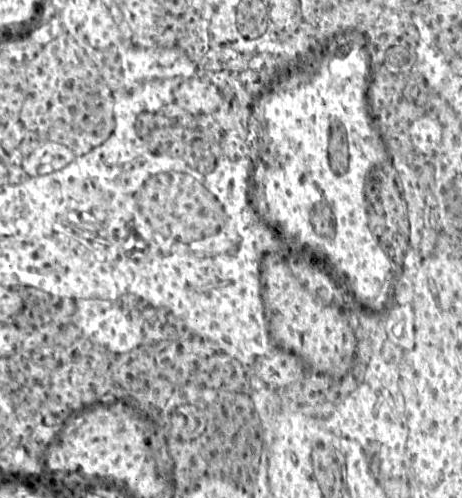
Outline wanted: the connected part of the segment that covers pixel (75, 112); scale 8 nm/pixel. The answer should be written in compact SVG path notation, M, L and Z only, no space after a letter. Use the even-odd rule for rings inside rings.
M65 30L41 47L33 60L16 68L24 68L26 77L26 96L20 112L25 130L37 133L44 142L65 145L76 156L85 155L111 136L115 128L113 94L95 64Z

